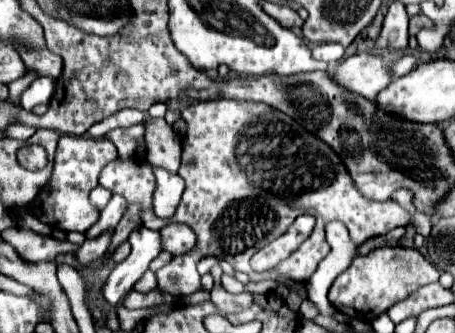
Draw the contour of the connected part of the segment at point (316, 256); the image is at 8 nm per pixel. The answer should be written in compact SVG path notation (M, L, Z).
M231 98L201 100L201 102L187 106L183 110L181 118L187 124L185 138L181 142L181 166L179 166L179 176L185 180L185 194L183 194L183 200L181 200L173 218L163 220L163 218L157 218L153 214L151 200L153 200L156 180L149 162L113 160L103 168L103 172L99 176L99 184L103 188L107 188L111 194L121 194L127 200L127 204L141 206L141 222L145 228L161 230L161 226L167 226L171 222L183 222L195 232L197 244L193 246L193 250L189 250L187 254L181 254L181 256L173 256L173 260L169 264L165 264L163 268L159 268L155 272L157 288L167 292L167 294L189 296L189 294L201 290L203 286L201 286L201 276L197 274L197 262L201 258L207 258L207 256L219 256L223 260L227 260L237 272L245 272L253 282L277 278L279 274L253 272L249 266L249 260L255 254L255 250L269 244L269 240L279 238L287 230L287 226L293 224L293 220L299 214L311 214L319 224L319 231L311 232L312 237L309 236L283 264L279 264L279 268L281 266L287 268L287 262L289 262L290 268L287 268L289 276L285 274L285 278L291 278L291 280L300 283L309 280L317 270L319 262L330 251L330 246L325 239L325 224L327 222L333 222L333 220L343 222L355 244L363 244L369 238L381 236L397 226L409 224L407 212L401 206L397 206L395 202L391 202L391 200L387 200L387 202L365 200L359 194L359 190L353 186L349 172L343 166L343 162L339 160L339 156L325 142L321 142L319 138L309 134L303 126L299 126L287 114L283 114L267 104L249 102L249 100L231 100Z

